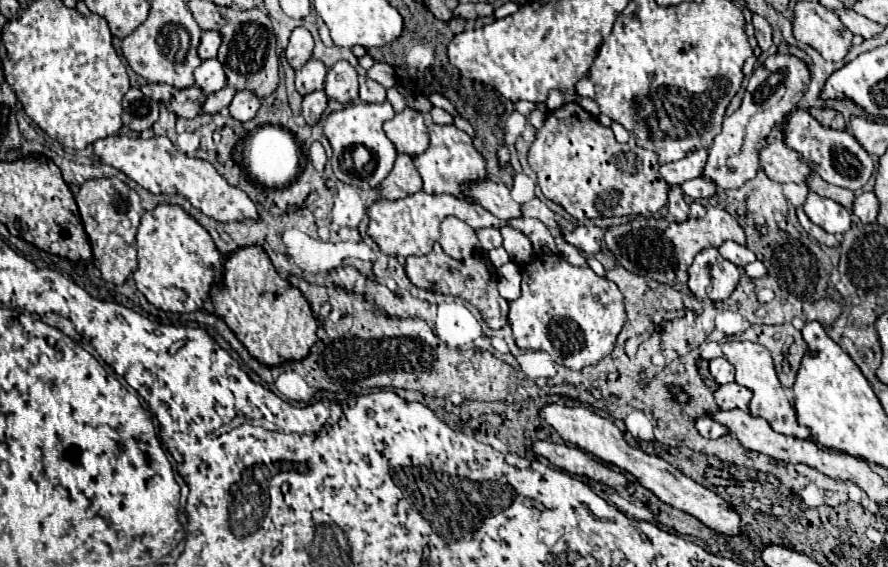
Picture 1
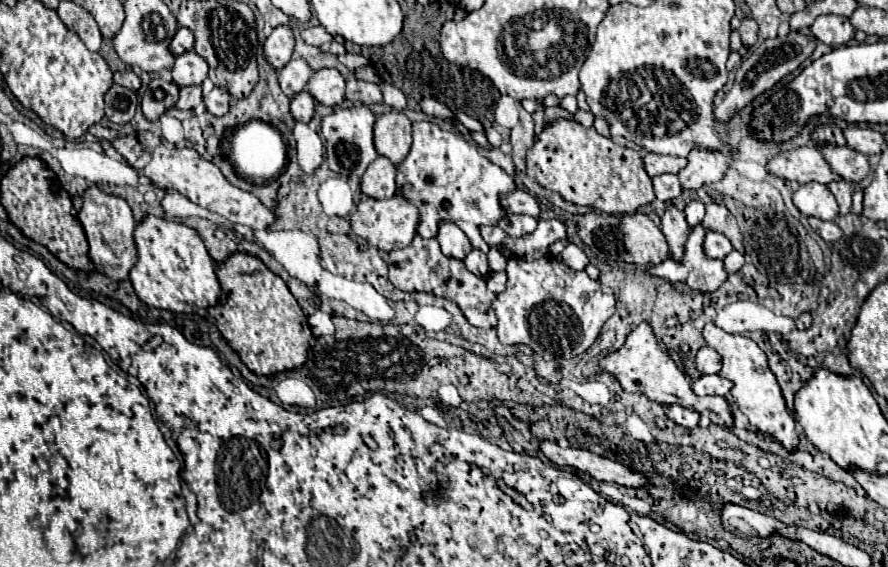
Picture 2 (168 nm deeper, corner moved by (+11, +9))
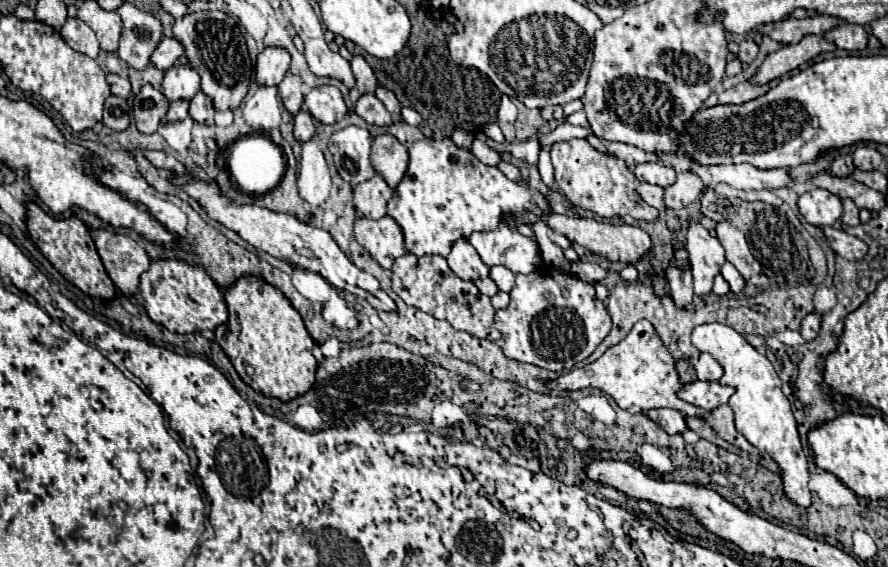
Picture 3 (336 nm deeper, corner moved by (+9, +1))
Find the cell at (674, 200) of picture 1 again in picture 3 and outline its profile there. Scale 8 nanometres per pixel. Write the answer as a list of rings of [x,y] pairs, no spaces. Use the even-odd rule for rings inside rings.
[[[675,249],[675,261],[667,269],[667,279],[669,279],[669,287],[671,287],[669,295],[679,309],[687,307],[693,299],[691,271],[689,269],[679,269],[681,263],[687,263],[687,253],[685,253],[685,249]]]

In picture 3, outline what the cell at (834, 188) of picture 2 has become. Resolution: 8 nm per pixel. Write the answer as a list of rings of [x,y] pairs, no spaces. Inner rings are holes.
[[[843,199],[843,217],[841,217],[841,221],[845,223],[845,225],[849,225],[849,227],[855,227],[857,223],[859,223],[859,209],[857,209],[857,205],[853,205],[853,201],[849,201],[849,199]]]

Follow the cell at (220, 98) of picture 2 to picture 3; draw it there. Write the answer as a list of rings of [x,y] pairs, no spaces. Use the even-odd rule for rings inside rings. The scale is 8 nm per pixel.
[[[197,93],[191,101],[189,101],[189,117],[201,125],[213,125],[213,103],[209,97],[205,97],[205,93]]]

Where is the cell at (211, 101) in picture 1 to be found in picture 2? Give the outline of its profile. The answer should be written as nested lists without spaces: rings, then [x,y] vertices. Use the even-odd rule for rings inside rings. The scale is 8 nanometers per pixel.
[[[201,85],[195,87],[181,87],[181,95],[175,107],[179,109],[193,109],[203,101],[203,93],[201,93]]]

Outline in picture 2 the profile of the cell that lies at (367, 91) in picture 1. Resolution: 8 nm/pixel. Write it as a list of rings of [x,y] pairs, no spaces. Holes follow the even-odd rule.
[[[351,75],[347,77],[347,99],[351,101],[359,101],[363,105],[371,105],[371,103],[381,103],[383,95],[379,91],[379,85],[363,81],[363,79],[351,79]]]

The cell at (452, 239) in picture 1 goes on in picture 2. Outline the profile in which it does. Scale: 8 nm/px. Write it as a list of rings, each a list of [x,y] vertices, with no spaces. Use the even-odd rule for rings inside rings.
[[[441,221],[437,241],[441,245],[443,255],[453,259],[465,259],[465,255],[473,249],[467,235],[453,223],[453,221]]]

